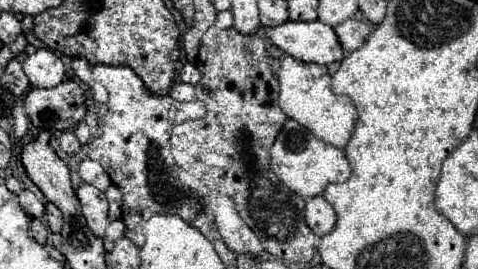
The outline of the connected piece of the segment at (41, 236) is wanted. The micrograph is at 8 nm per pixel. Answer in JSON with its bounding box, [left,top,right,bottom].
[29,218,47,244]

